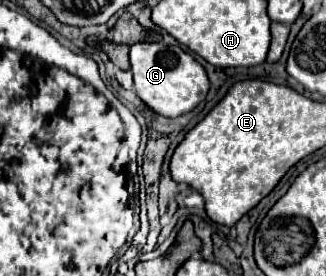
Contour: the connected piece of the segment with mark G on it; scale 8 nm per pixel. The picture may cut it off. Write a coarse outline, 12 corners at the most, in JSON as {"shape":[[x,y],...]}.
{"shape":[[131,45],[135,91],[155,113],[199,105],[209,79],[179,45]]}

